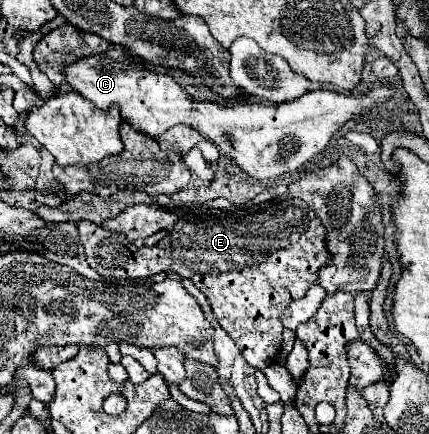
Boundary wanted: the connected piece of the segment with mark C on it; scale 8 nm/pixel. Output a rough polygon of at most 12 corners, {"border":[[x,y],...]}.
{"border":[[114,47],[66,67],[158,139],[194,127],[250,177],[292,173],[390,99],[322,89],[274,107],[192,99]]}

